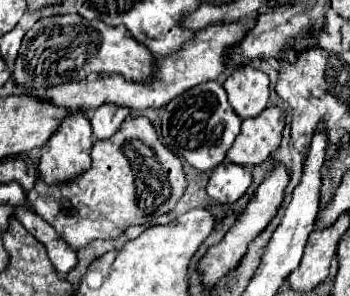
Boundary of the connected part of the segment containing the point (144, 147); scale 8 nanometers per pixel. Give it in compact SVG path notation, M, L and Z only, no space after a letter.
M145 116L127 118L113 138L95 142L91 158L91 170L79 180L47 186L39 178L29 192L31 208L75 250L97 238L119 238L129 226L155 222L159 216L169 214L187 190L181 160L161 144L153 124Z

